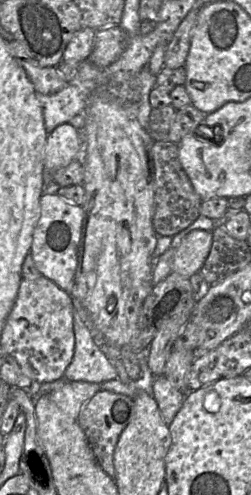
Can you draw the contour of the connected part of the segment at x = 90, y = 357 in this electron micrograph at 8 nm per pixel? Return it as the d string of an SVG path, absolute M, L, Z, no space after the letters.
M73 308L75 349L71 363L65 371L65 377L53 382L35 384L33 391L27 391L31 397L40 398L59 390L67 382L84 381L101 384L118 377L114 366L94 343L92 334Z

